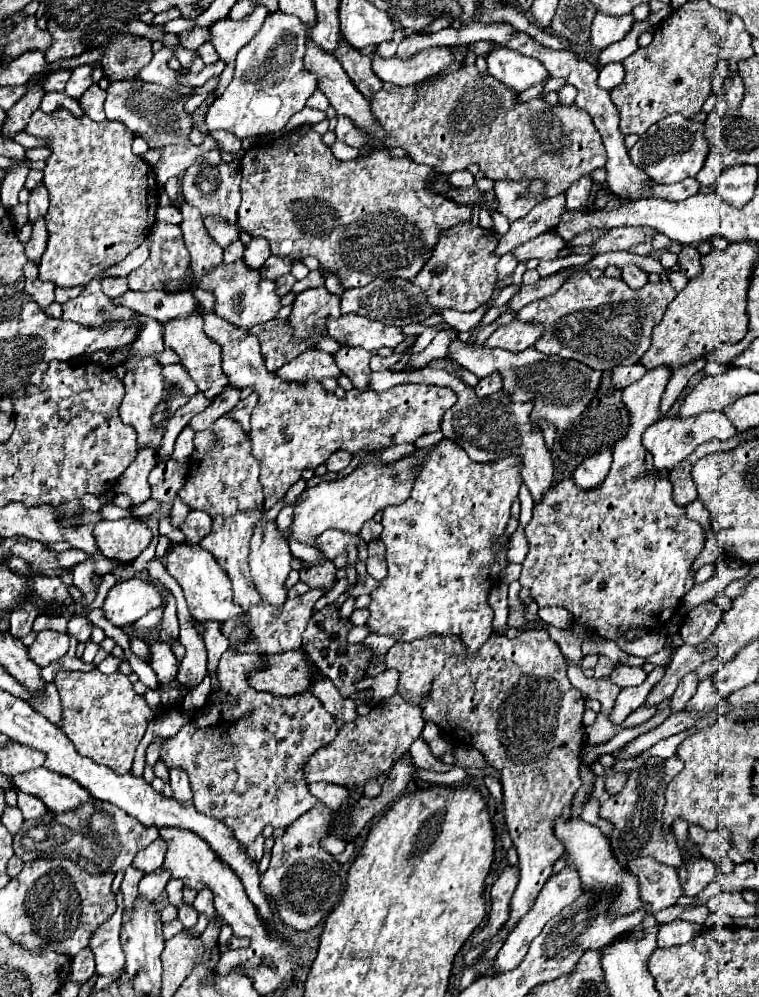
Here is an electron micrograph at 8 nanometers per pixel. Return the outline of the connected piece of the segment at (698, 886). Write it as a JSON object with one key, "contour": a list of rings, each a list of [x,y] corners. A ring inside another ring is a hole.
{"contour":[[[692,857],[692,859],[684,859],[684,865],[678,869],[678,875],[680,875],[684,895],[694,897],[714,881],[718,869],[716,865],[712,865],[712,859]]]}

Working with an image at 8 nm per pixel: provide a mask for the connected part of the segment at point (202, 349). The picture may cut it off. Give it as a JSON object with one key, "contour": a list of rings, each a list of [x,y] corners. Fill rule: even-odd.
{"contour":[[[190,315],[182,321],[174,319],[174,321],[164,323],[164,345],[176,351],[176,355],[180,357],[180,363],[186,367],[186,371],[190,373],[190,377],[198,385],[198,391],[208,395],[208,399],[214,399],[216,395],[220,395],[226,389],[228,377],[222,371],[220,345],[216,345],[212,339],[206,337],[206,333],[202,329],[202,317],[200,315]]]}

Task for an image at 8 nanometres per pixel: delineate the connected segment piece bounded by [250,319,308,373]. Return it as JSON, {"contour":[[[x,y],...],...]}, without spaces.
{"contour":[[[272,319],[268,323],[256,325],[250,329],[250,333],[258,337],[266,369],[272,373],[308,349],[302,347],[302,341],[294,339],[292,325],[282,319]]]}

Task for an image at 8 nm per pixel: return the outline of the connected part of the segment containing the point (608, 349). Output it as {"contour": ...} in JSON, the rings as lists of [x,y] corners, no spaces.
{"contour":[[[582,271],[570,277],[558,293],[520,309],[516,319],[544,323],[546,351],[542,353],[576,359],[590,365],[594,371],[612,371],[616,365],[632,365],[642,359],[650,347],[652,329],[662,321],[664,311],[674,297],[676,291],[670,281],[648,283],[636,291],[622,279],[602,275],[594,281],[586,271]]]}

